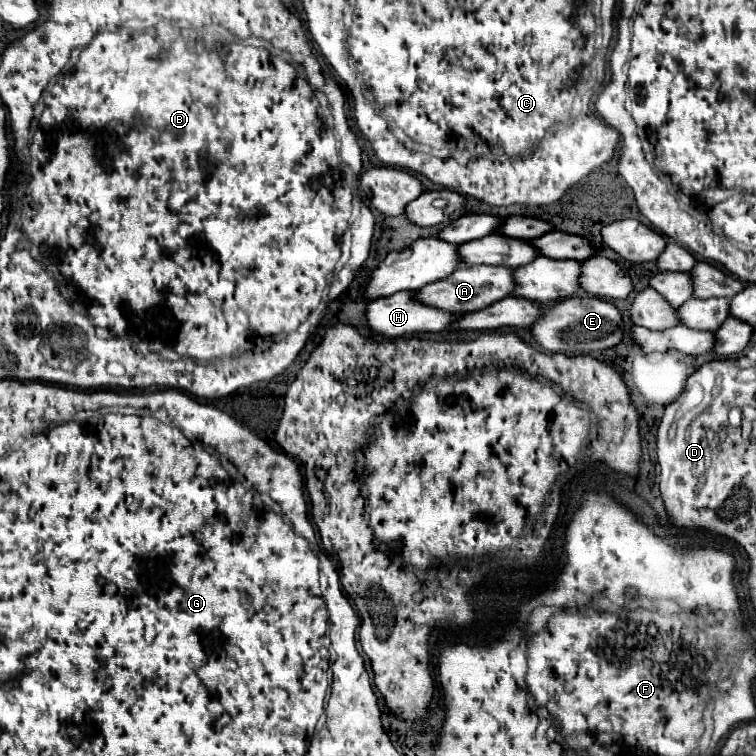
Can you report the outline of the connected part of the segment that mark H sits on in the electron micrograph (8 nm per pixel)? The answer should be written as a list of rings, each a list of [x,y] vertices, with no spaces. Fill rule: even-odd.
[[[402,292],[402,294],[392,294],[388,298],[378,298],[368,304],[364,310],[366,316],[366,326],[372,332],[372,336],[386,336],[386,338],[410,338],[416,334],[424,332],[440,332],[444,330],[454,318],[460,318],[462,314],[442,314],[440,310],[430,310],[430,306],[418,306],[410,298],[414,292]]]

